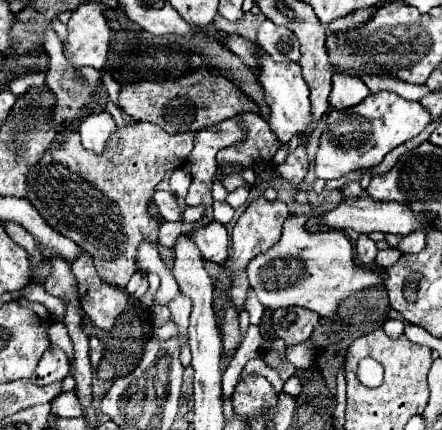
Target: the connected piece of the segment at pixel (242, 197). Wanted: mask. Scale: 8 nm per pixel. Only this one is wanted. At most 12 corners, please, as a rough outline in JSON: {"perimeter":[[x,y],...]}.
{"perimeter":[[237,187],[227,195],[233,209],[249,201],[249,187]]}

